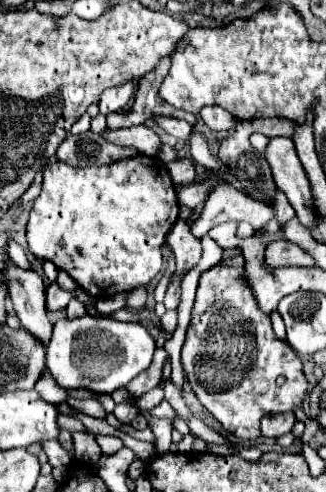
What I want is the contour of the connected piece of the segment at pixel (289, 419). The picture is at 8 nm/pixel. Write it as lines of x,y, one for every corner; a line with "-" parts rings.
277,413
277,415
267,415
261,419
261,435
263,437
281,437
289,433
295,425
295,415
293,413

